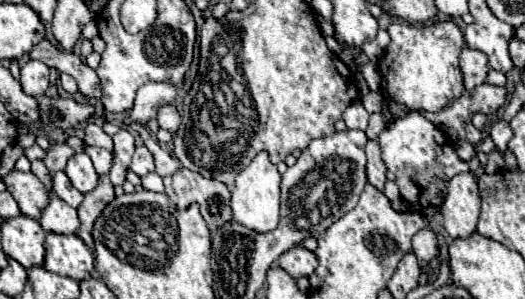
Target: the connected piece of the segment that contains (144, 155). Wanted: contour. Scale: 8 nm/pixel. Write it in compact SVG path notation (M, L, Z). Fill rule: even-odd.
M142 145L142 147L136 147L130 169L132 169L136 175L140 175L140 177L144 177L146 173L152 173L152 171L154 171L154 157L152 157L152 153L150 153L144 145Z

